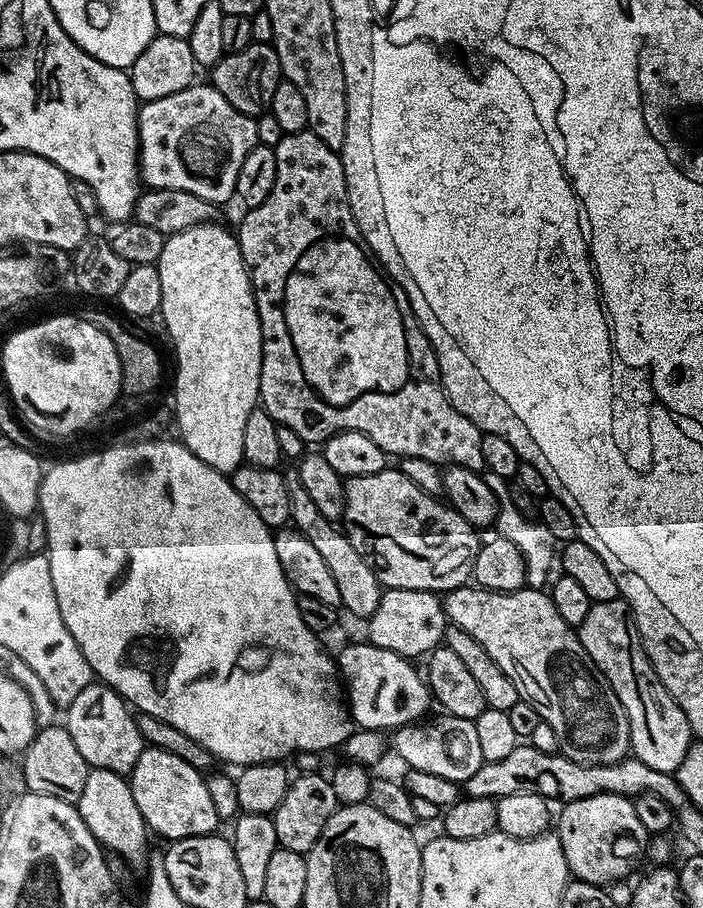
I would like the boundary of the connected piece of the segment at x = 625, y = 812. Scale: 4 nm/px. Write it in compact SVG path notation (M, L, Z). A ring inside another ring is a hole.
M594 794L590 798L569 800L554 820L556 837L562 842L566 866L575 879L601 886L631 877L632 867L645 855L650 834L627 796Z

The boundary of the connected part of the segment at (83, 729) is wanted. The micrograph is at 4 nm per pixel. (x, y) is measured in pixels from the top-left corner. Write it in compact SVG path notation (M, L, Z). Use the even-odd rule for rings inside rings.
M94 682L70 702L66 709L66 727L70 738L74 738L74 746L86 758L89 769L101 768L114 770L121 774L131 773L144 753L146 747L140 727L136 725L136 716L127 700L123 700L109 684Z

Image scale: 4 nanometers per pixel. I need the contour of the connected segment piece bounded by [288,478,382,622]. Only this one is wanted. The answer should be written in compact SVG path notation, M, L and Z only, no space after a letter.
M289 479L288 489L292 503L291 523L317 548L319 556L326 561L334 583L338 586L339 607L344 612L346 610L350 615L357 616L360 622L367 621L368 617L374 614L374 610L378 610L382 591L380 579L374 574L370 562L366 562L366 558L362 558L362 554L358 554L358 550L350 546L347 535L333 521L327 520L318 511L318 506L310 499L310 494L306 494L306 490L302 488L300 479Z

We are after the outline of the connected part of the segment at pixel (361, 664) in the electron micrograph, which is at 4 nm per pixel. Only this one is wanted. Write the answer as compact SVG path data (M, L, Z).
M367 642L346 645L340 656L338 652L338 676L346 689L346 703L357 729L397 730L417 723L424 716L423 712L427 710L428 704L430 705L430 693L421 669L419 672L412 664L415 663L407 656L399 656L394 654L394 650L382 650Z

